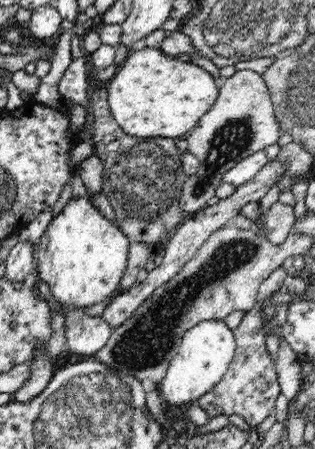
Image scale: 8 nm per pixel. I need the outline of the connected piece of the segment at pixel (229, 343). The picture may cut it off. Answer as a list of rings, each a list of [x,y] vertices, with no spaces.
[[[217,319],[202,320],[187,330],[179,342],[179,352],[171,359],[166,374],[158,384],[163,400],[171,407],[178,408],[199,400],[223,378],[233,360],[237,344],[231,328],[225,321]]]

